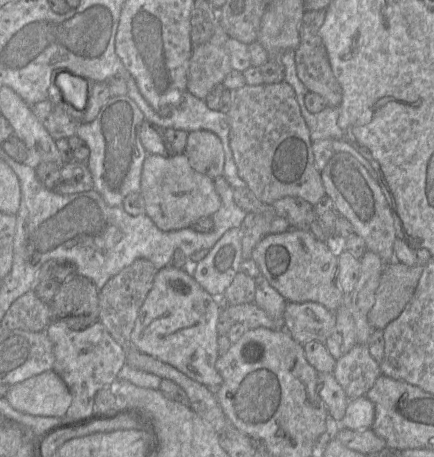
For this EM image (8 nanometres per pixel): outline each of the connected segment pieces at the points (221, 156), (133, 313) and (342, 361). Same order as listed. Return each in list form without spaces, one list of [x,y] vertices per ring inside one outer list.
[[[211,131],[188,133],[184,151],[190,165],[199,173],[216,179],[223,175],[225,154],[220,138]]]
[[[140,258],[109,279],[99,291],[99,321],[124,350],[133,346],[131,333],[157,272],[158,269],[149,260]]]
[[[356,343],[337,359],[333,375],[350,400],[366,395],[382,372],[368,345]]]

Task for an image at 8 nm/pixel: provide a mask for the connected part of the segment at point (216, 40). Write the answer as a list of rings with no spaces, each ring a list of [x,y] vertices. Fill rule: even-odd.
[[[219,21],[211,39],[207,43],[193,48],[187,91],[198,99],[205,100],[212,88],[221,84],[232,71],[226,47],[229,38]]]

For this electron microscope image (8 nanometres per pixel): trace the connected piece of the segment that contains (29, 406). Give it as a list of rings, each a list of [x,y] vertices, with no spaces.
[[[53,370],[10,386],[6,399],[15,410],[33,416],[64,417],[72,403],[67,385]]]

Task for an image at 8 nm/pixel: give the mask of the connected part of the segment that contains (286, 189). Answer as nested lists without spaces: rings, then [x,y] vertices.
[[[287,82],[245,85],[233,92],[230,110],[227,112],[230,125],[229,144],[239,177],[261,202],[272,205],[287,197],[299,197],[315,206],[326,195],[321,173],[314,165],[310,131],[301,114],[295,91]]]

